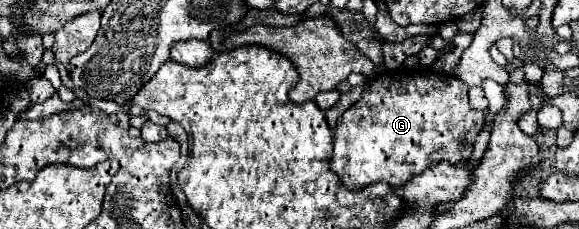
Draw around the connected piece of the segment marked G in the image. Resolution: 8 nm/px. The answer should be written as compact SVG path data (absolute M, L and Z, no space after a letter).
M430 68L388 70L374 78L364 90L362 98L338 118L338 124L334 128L334 150L330 168L352 190L358 190L372 182L402 186L414 176L422 174L426 168L440 164L442 160L450 164L460 164L468 160L472 154L472 144L482 126L484 112L470 108L468 86L460 78L450 74L438 74Z

